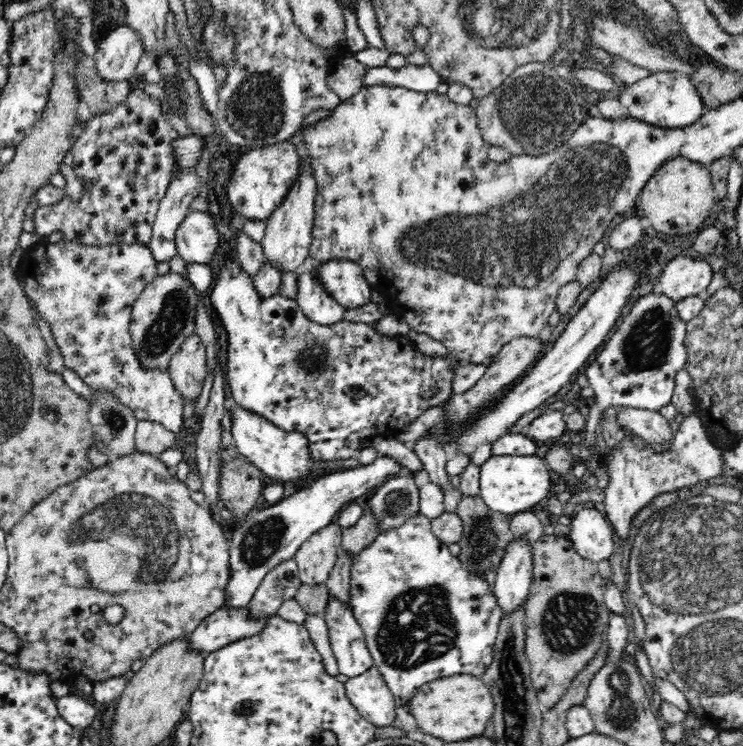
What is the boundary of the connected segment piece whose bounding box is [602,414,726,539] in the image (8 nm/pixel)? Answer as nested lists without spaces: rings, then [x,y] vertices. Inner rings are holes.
[[[696,414],[683,418],[682,426],[676,431],[673,450],[657,452],[648,447],[644,439],[621,424],[618,434],[616,446],[609,448],[608,452],[602,455],[602,464],[608,475],[608,484],[603,488],[603,503],[607,519],[616,531],[617,538],[627,539],[632,518],[654,496],[677,489],[685,492],[687,486],[692,486],[700,480],[716,478],[726,470],[722,450],[710,442],[702,427],[702,421],[696,417]]]

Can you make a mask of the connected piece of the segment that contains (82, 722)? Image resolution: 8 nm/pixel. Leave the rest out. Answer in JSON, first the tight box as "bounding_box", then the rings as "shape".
{"bounding_box":[57,693,101,730],"shape":[[[68,693],[57,698],[57,709],[60,716],[74,728],[87,730],[92,726],[92,721],[101,708],[85,696]]]}

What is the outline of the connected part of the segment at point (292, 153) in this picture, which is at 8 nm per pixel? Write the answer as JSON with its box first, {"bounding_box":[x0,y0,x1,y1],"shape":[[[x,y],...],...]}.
{"bounding_box":[227,141,301,221],"shape":[[[290,141],[246,150],[237,160],[227,187],[229,202],[234,210],[245,219],[265,221],[270,218],[270,215],[284,202],[294,182],[300,178],[301,160],[296,145]]]}

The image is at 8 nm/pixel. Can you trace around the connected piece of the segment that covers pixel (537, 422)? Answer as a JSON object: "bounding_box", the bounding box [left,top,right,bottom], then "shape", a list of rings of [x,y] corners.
{"bounding_box":[523,409,565,444],"shape":[[[548,409],[537,416],[523,433],[536,442],[549,444],[548,440],[565,436],[565,416],[562,409]]]}

